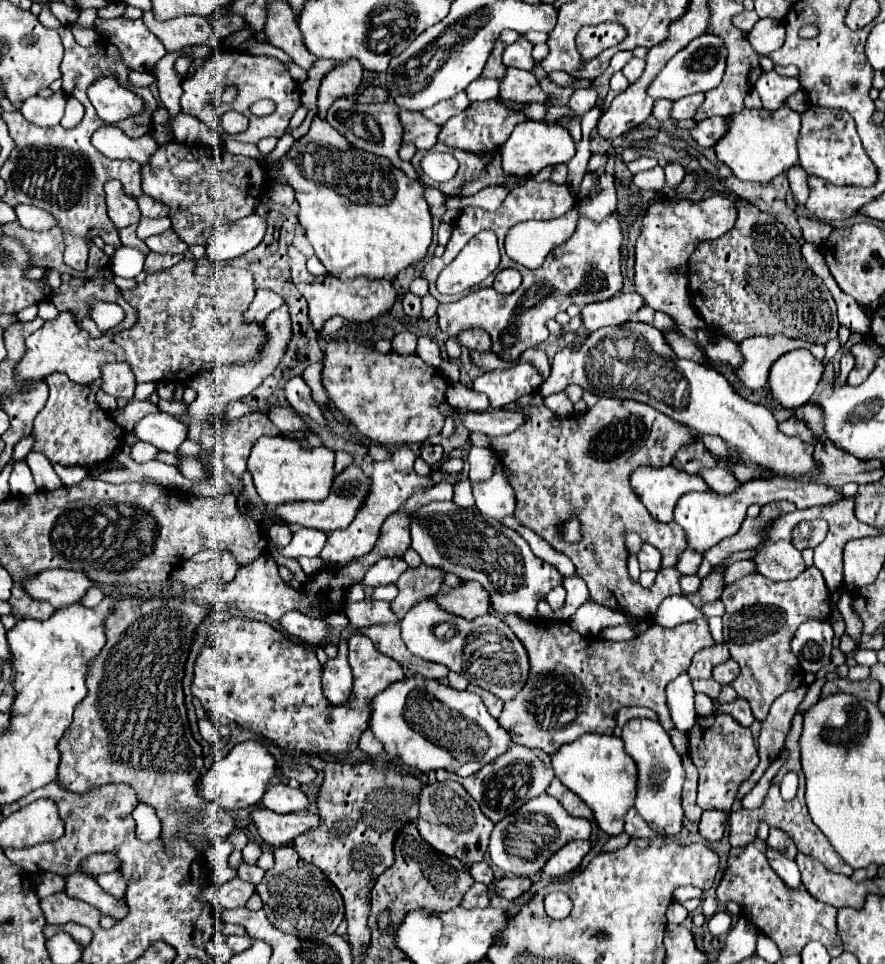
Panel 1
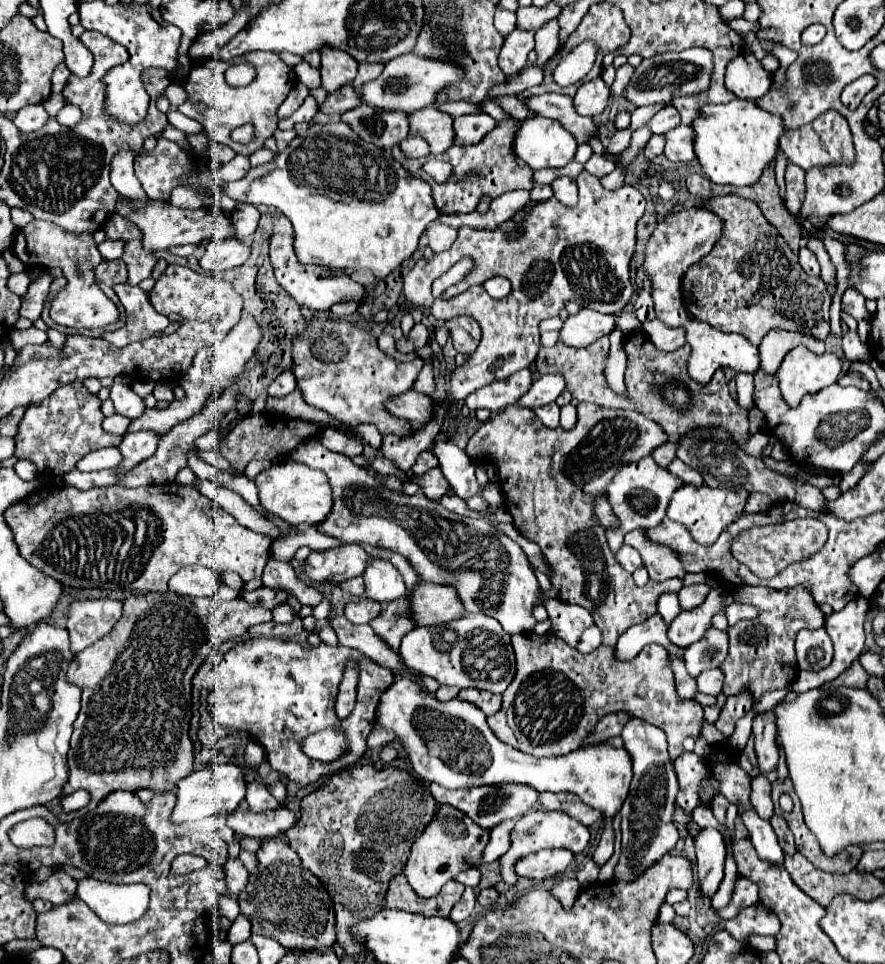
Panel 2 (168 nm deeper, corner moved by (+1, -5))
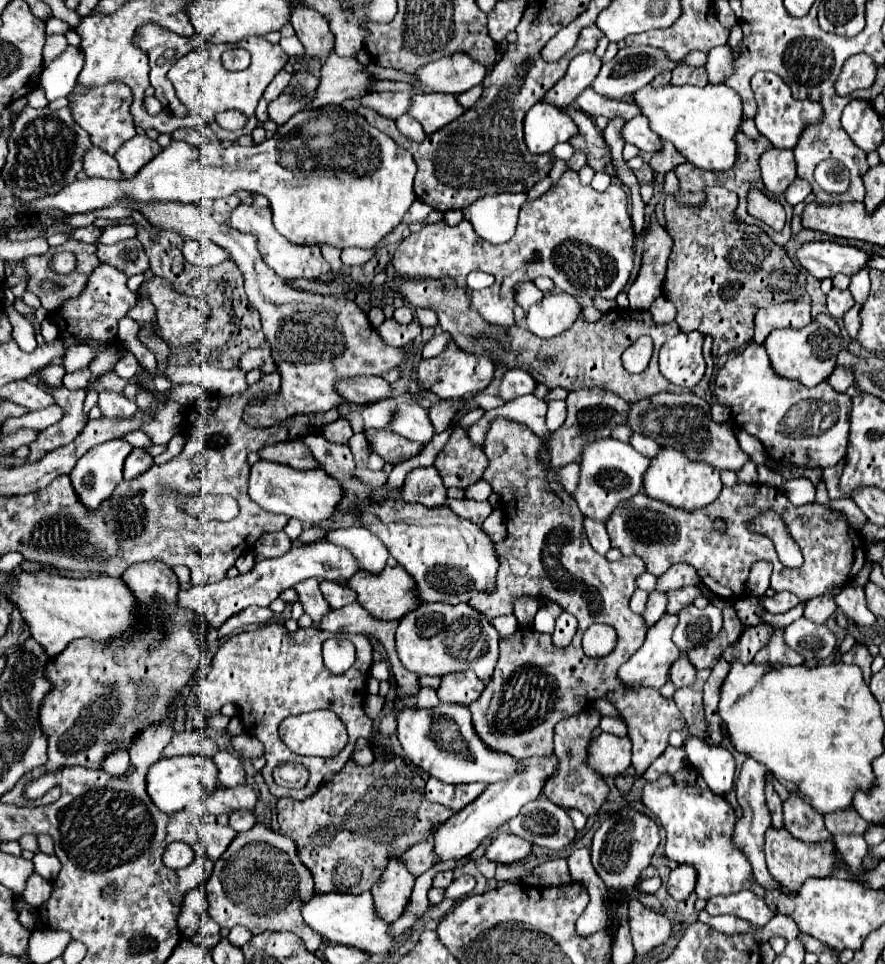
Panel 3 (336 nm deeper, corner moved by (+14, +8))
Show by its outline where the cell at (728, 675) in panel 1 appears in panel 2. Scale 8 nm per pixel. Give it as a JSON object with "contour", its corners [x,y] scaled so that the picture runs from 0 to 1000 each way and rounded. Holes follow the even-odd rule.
{"contour":[[[812,693],[797,695],[788,701],[788,716],[794,720],[810,722],[815,718],[815,712],[817,712],[817,697]]]}

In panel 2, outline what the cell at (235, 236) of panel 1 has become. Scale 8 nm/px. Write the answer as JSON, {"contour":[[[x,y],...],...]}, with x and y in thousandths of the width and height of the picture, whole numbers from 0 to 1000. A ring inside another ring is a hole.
{"contour":[[[259,247],[259,249],[238,249],[232,255],[232,263],[225,270],[225,276],[232,282],[254,282],[272,276],[284,263],[284,257],[270,249],[270,247]]]}

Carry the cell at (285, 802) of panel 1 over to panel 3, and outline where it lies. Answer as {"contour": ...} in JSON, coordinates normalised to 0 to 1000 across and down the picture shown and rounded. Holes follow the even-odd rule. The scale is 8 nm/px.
{"contour":[[[246,779],[242,785],[240,785],[249,798],[249,814],[253,816],[269,816],[269,814],[276,814],[278,812],[278,800],[276,800],[276,794],[273,794],[273,787],[260,783],[258,779]]]}

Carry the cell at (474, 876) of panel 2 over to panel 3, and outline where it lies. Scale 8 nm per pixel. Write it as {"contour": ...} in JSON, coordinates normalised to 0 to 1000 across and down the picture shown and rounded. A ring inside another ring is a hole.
{"contour":[[[481,870],[472,877],[468,877],[466,881],[459,883],[459,887],[454,887],[454,891],[461,893],[461,899],[466,901],[466,906],[472,910],[479,904],[488,901],[493,895],[497,895],[497,889],[493,889],[493,883],[488,879],[488,870]]]}

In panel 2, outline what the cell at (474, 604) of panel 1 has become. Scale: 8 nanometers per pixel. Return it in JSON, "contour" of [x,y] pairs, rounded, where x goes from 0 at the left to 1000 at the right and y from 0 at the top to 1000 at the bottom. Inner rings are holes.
{"contour":[[[473,604],[462,614],[462,639],[469,649],[494,649],[523,637],[525,631],[510,608]]]}

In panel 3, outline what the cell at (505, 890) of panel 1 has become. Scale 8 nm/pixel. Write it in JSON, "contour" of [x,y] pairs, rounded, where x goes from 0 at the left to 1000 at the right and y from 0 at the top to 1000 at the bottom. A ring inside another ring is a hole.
{"contour":[[[520,908],[518,912],[511,914],[511,918],[504,922],[504,933],[518,933],[524,930],[529,926],[533,926],[533,922],[538,920],[538,912],[533,908]]]}

